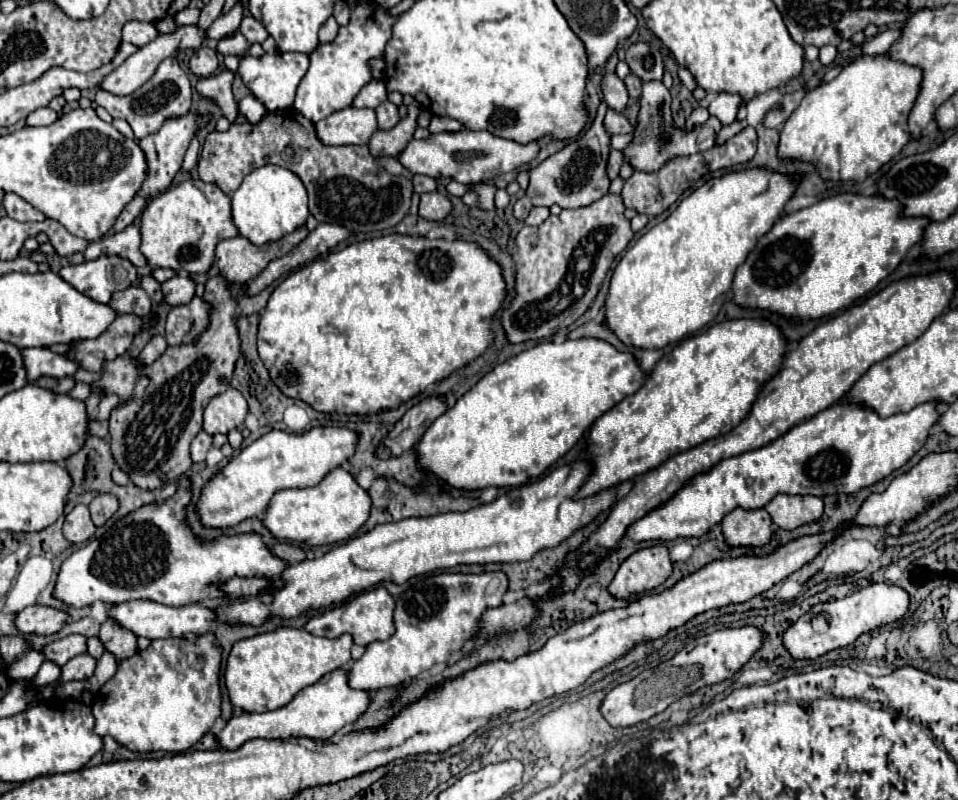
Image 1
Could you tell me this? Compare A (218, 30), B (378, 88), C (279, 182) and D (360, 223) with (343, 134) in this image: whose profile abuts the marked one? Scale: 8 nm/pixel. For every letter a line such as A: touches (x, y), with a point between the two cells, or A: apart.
A: apart
B: touches (363, 107)
C: apart
D: touches (333, 145)

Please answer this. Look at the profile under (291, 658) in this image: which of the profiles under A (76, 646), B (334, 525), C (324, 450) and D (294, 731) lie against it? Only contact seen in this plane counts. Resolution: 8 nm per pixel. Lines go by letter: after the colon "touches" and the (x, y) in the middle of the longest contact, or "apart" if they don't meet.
A: apart
B: apart
C: apart
D: touches (293, 697)

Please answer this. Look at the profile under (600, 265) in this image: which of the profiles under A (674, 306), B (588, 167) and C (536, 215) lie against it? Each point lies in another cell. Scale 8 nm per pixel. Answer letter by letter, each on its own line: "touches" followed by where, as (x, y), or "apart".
A: touches (623, 251)
B: touches (585, 205)
C: touches (537, 225)

